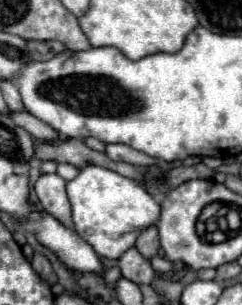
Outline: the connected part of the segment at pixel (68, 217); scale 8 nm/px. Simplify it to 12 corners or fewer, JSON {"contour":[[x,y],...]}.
{"contour":[[40,175],[34,191],[40,205],[72,227],[66,181],[58,175]]}

